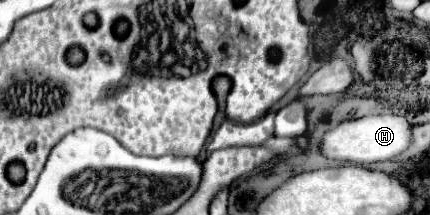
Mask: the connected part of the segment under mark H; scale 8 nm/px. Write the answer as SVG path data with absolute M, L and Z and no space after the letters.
M381 114L381 116L363 116L357 120L341 122L337 128L325 134L321 150L327 158L333 160L353 162L353 164L373 164L399 156L411 144L413 144L413 124L401 114Z

